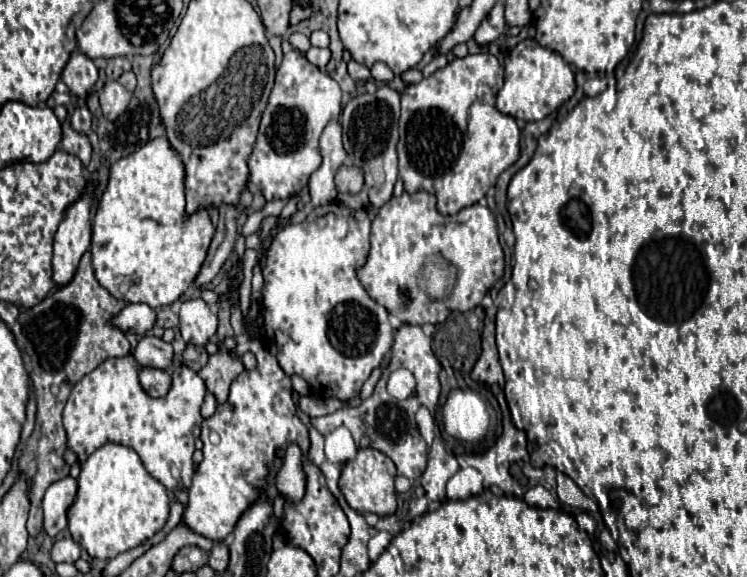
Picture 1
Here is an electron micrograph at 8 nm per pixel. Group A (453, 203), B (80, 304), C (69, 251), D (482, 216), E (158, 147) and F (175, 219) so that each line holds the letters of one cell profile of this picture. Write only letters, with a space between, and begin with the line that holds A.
A
B
C
D
E F

